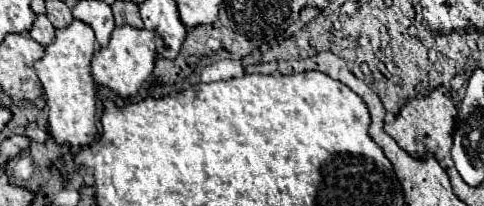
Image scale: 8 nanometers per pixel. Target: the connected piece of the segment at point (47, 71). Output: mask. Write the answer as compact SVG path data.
M74 20L68 28L56 30L56 40L46 48L46 56L34 64L44 86L48 104L48 132L62 146L86 146L96 136L96 84L90 74L96 38L88 24Z

